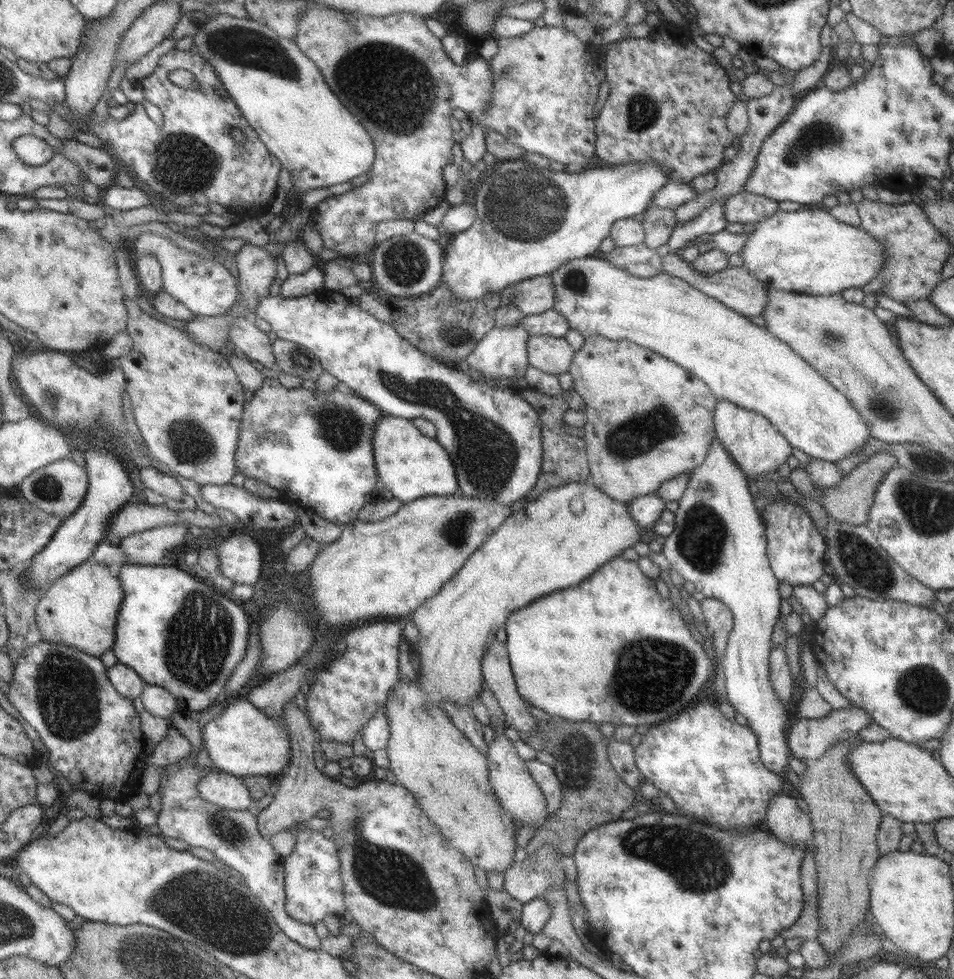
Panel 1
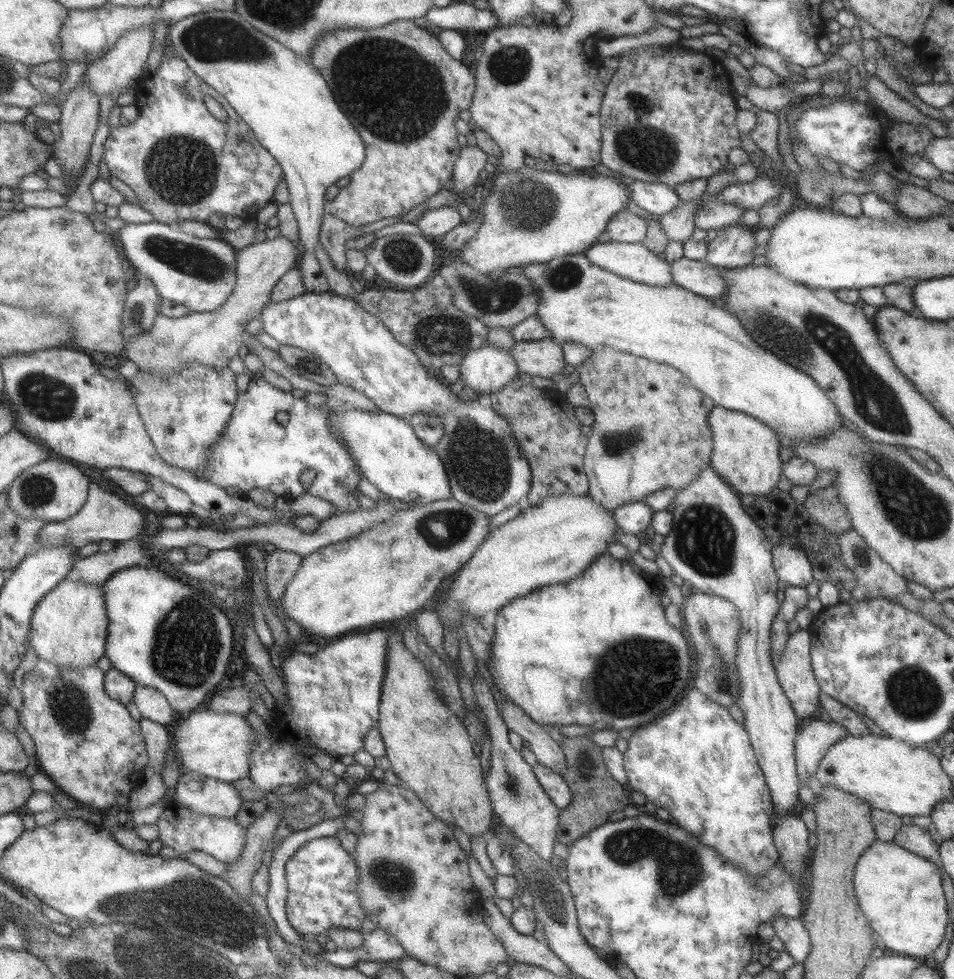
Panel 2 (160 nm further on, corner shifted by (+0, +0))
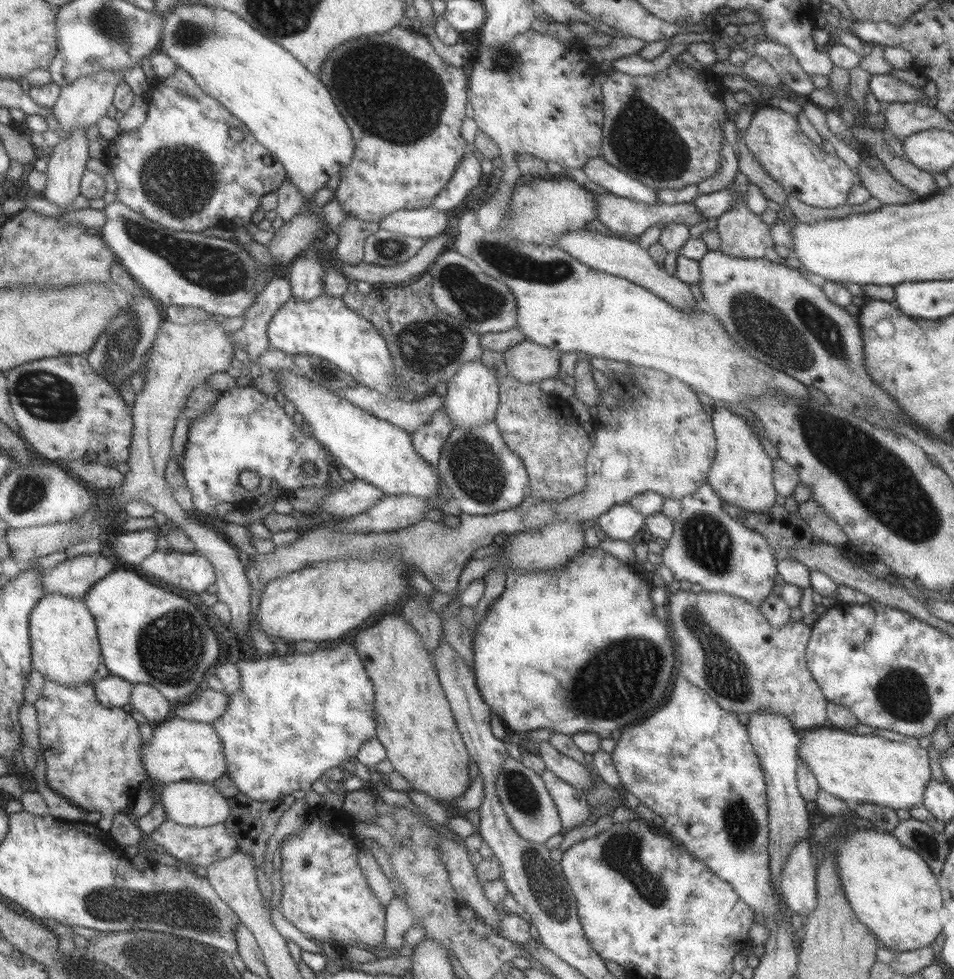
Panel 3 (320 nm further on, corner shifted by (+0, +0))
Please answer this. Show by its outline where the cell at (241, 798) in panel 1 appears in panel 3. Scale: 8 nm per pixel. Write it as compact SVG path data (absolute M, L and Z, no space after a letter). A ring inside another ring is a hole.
M175 782L163 785L157 800L161 801L167 821L187 827L205 827L222 823L227 818L225 798L211 783Z

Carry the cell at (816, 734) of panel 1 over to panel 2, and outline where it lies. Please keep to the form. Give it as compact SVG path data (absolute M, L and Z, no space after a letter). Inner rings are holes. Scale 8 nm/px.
M815 718L799 723L794 743L794 762L799 785L808 787L809 779L816 773L829 746L845 736L849 736L847 729L833 723L833 720L827 723Z

